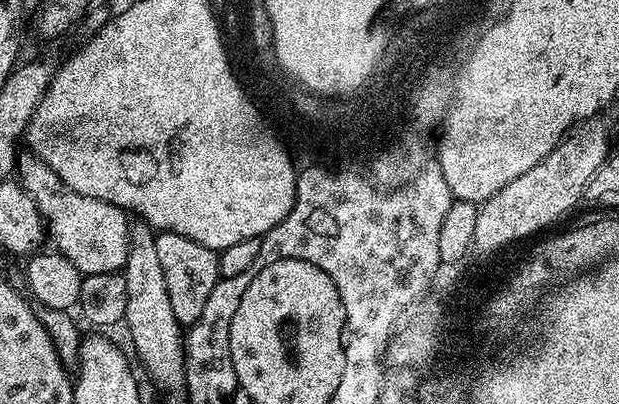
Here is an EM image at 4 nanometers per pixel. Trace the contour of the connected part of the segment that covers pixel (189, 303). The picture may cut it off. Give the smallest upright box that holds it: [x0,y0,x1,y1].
[155,232,221,327]

